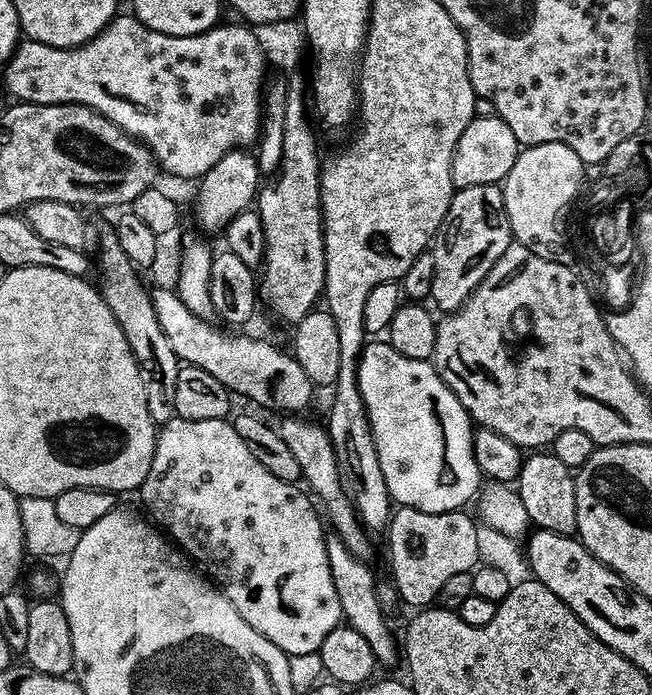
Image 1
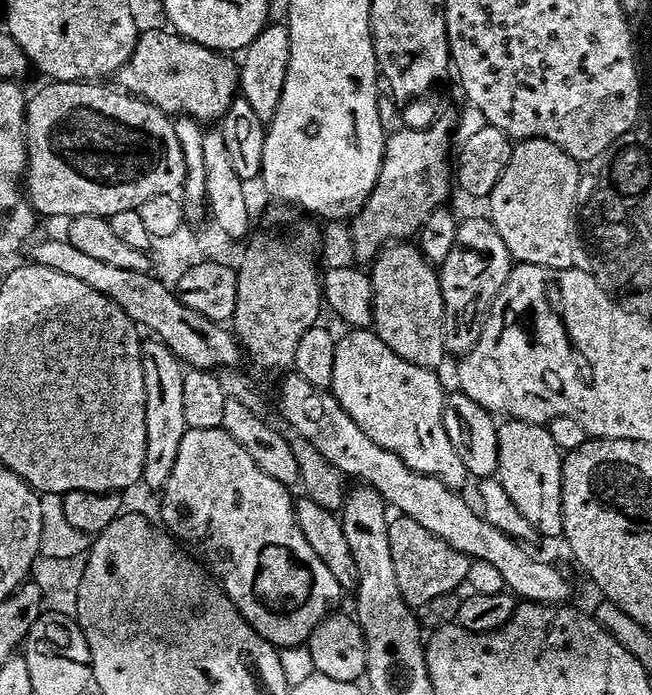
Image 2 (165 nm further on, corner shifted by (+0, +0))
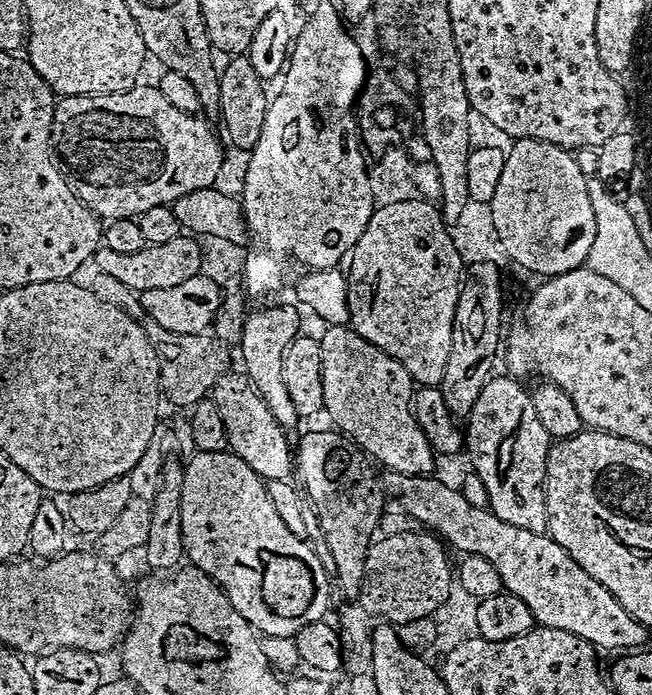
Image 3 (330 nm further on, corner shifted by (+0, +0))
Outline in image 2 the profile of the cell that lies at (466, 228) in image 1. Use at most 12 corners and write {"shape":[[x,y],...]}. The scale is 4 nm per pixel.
{"shape":[[464,218],[438,265],[444,351],[466,355],[514,261],[491,219]]}

